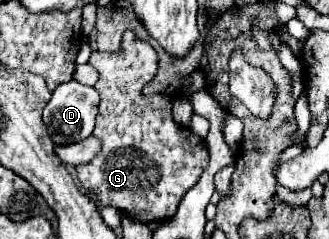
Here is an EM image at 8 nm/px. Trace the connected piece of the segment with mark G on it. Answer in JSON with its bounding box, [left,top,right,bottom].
[77,29,209,223]

